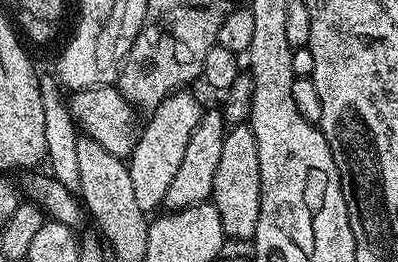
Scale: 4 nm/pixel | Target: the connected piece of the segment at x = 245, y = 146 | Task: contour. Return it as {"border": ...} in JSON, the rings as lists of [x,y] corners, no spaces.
{"border":[[[251,125],[233,126],[222,140],[222,160],[214,172],[214,188],[210,199],[222,218],[225,239],[255,239],[260,211],[260,173],[258,172],[258,144]]]}

